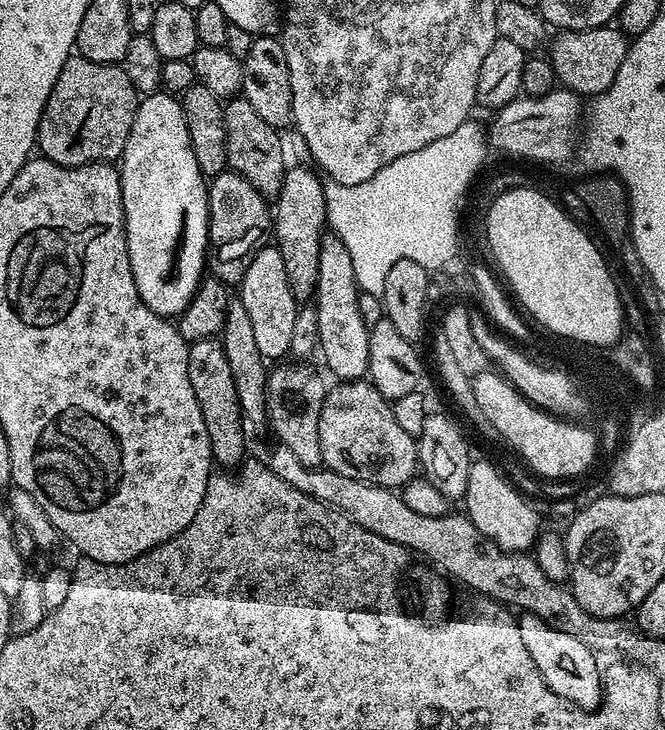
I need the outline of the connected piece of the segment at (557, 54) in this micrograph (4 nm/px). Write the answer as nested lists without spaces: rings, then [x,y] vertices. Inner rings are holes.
[[[616,26],[587,28],[577,32],[564,30],[553,38],[552,49],[546,52],[546,58],[552,63],[557,81],[569,93],[591,98],[602,94],[610,82],[614,82],[614,74],[618,74],[618,66],[622,66],[622,58],[626,58],[629,43],[629,37]]]

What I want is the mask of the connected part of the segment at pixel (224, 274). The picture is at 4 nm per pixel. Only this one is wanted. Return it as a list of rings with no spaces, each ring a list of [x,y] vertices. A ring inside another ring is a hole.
[[[231,170],[211,177],[208,185],[208,259],[207,267],[223,284],[238,286],[258,249],[265,247],[274,228],[274,212],[269,201]]]

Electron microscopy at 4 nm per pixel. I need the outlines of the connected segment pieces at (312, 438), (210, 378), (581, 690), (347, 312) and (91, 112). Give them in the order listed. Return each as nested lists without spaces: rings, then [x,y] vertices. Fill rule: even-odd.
[[[284,362],[273,367],[268,374],[266,406],[268,424],[276,431],[275,439],[285,444],[298,462],[302,462],[302,466],[318,468],[324,463],[322,442],[318,438],[318,418],[322,414],[326,383],[314,369],[307,366],[304,362]]]
[[[219,339],[199,340],[189,344],[186,370],[190,374],[190,386],[194,386],[202,418],[208,427],[213,461],[225,469],[235,469],[246,456],[244,453],[246,421],[240,414],[240,403],[234,390],[234,374],[230,374],[230,362],[226,362],[226,352],[222,350]]]
[[[521,615],[518,620],[522,642],[526,650],[530,650],[530,658],[534,658],[534,666],[542,674],[546,686],[561,696],[567,704],[590,712],[600,707],[604,695],[601,665],[596,665],[597,657],[578,638],[570,634],[562,634],[562,630],[554,630],[542,618]]]
[[[334,234],[320,237],[318,250],[318,286],[314,305],[318,316],[318,352],[324,355],[324,364],[336,375],[337,381],[362,380],[368,375],[370,325],[362,322],[360,313],[360,287],[354,278],[354,266],[350,262],[350,250]]]
[[[79,54],[69,56],[42,110],[36,131],[39,155],[67,168],[119,161],[130,126],[134,126],[137,103],[136,87],[120,64],[90,62]]]

